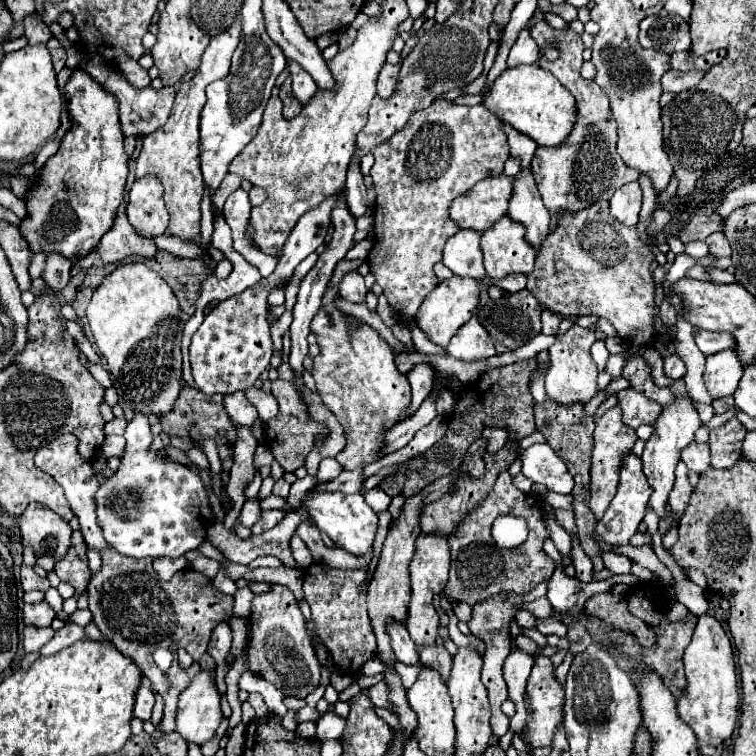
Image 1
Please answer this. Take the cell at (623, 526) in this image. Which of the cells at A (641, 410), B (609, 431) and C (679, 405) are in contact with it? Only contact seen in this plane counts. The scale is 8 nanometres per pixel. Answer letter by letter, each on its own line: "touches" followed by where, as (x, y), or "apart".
A: apart
B: touches (617, 485)
C: touches (647, 480)

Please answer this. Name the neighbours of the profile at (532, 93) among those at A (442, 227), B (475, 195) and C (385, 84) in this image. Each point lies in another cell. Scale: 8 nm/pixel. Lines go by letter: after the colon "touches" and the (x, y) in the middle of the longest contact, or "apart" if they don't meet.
A: touches (492, 112)
B: apart
C: apart

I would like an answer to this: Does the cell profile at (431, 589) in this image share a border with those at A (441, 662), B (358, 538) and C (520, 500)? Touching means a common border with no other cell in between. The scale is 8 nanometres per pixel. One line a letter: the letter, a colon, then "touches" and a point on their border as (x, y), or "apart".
A: touches (426, 645)
B: apart
C: touches (449, 565)

